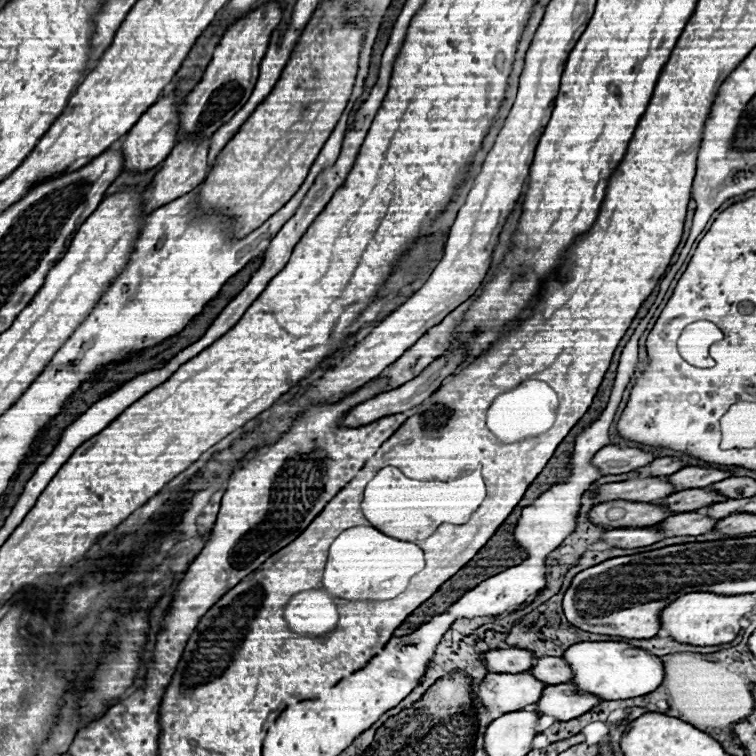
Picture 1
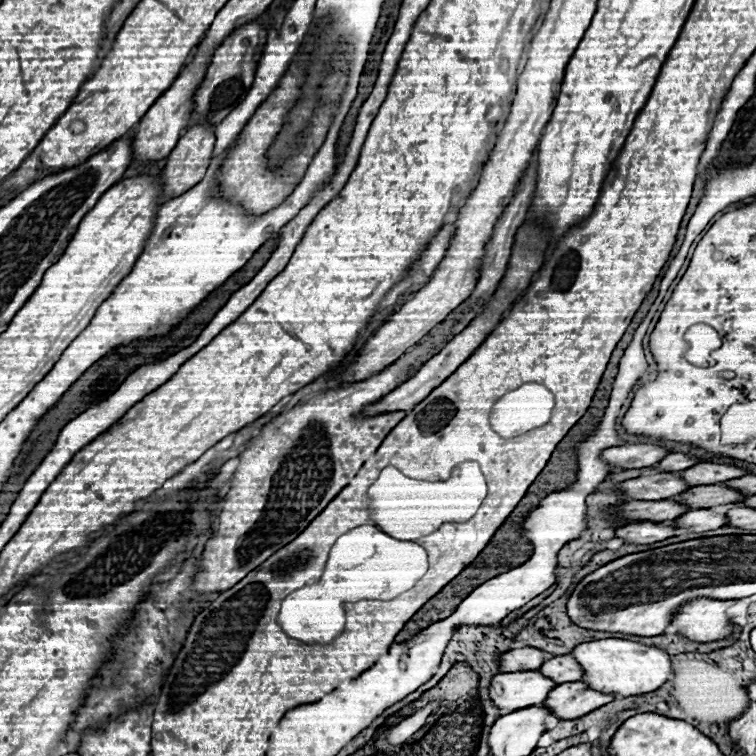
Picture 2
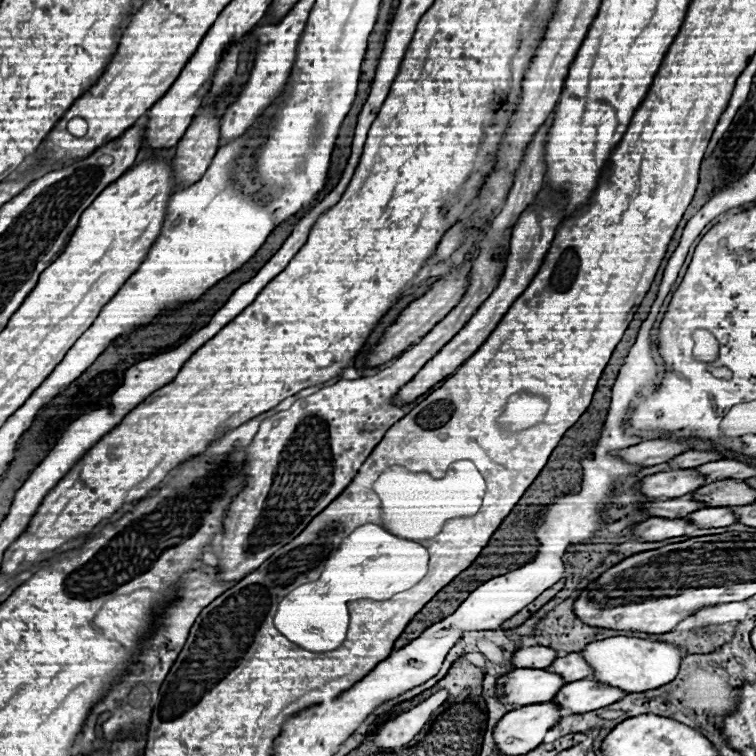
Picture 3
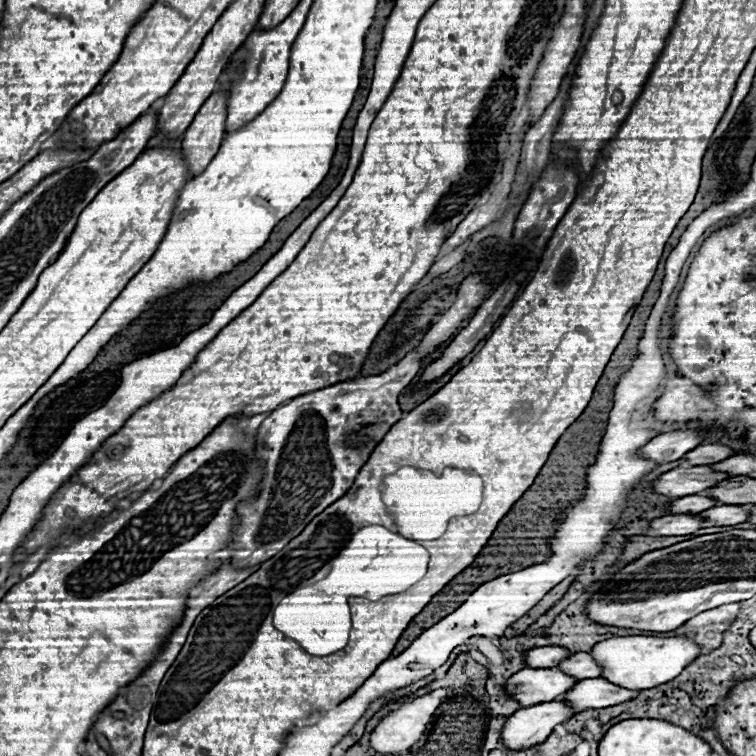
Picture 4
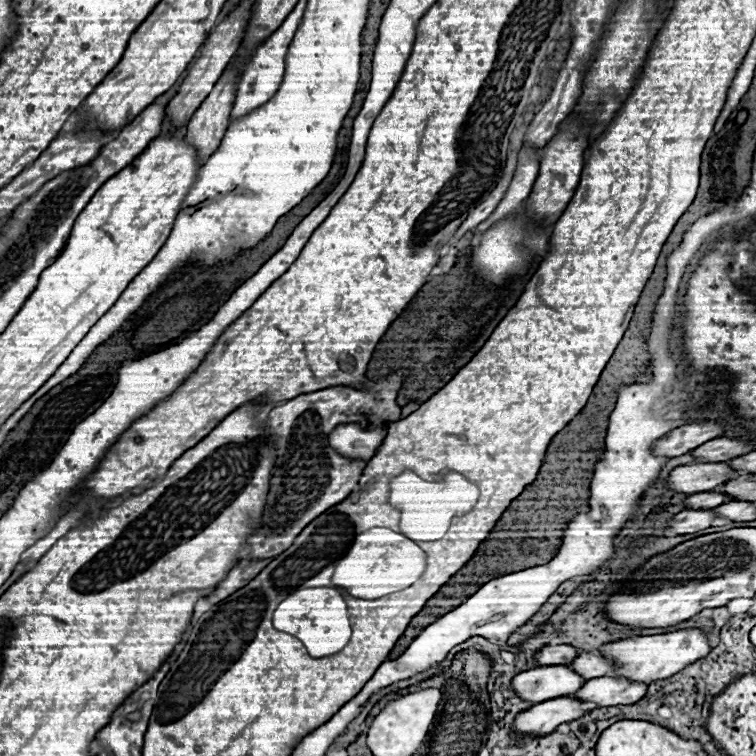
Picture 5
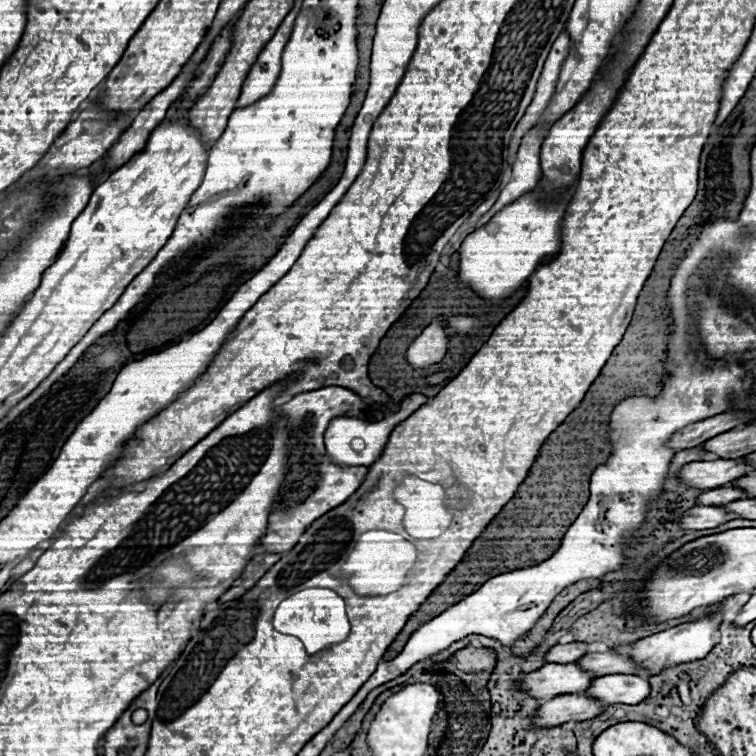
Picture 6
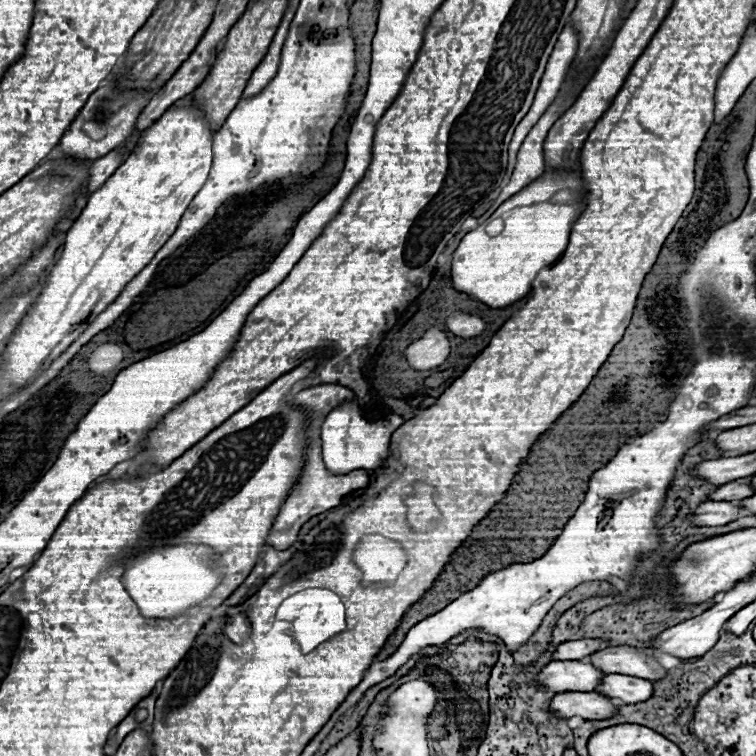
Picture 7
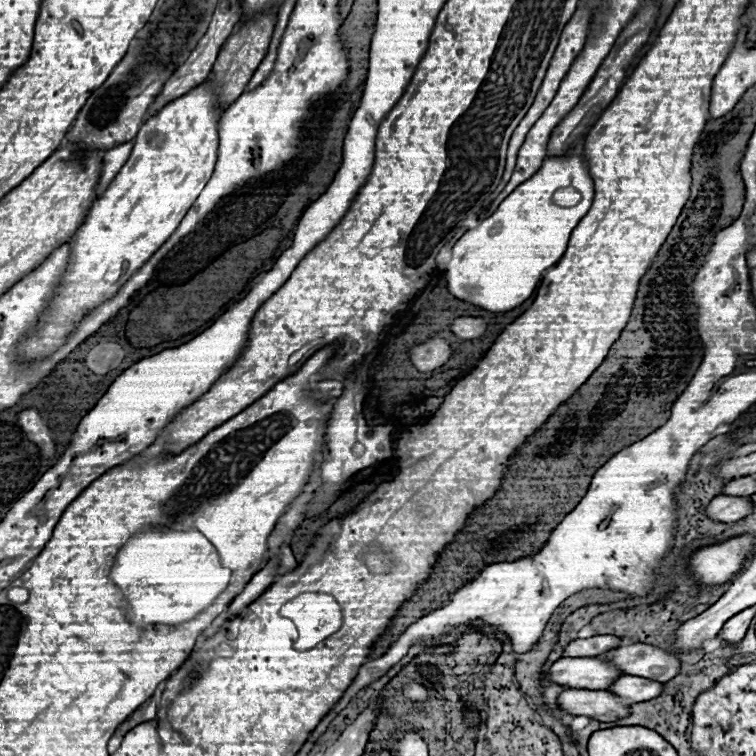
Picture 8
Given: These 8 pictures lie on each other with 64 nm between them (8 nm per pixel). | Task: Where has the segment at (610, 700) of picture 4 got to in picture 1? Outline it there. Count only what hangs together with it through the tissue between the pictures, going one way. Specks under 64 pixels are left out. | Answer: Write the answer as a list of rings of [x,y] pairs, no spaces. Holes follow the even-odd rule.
[[[568,682],[568,684],[548,686],[540,702],[536,702],[536,708],[540,710],[540,714],[554,716],[556,720],[568,720],[568,718],[578,718],[580,714],[592,710],[592,706],[598,706],[600,702],[604,700],[588,692],[582,694],[576,684]]]

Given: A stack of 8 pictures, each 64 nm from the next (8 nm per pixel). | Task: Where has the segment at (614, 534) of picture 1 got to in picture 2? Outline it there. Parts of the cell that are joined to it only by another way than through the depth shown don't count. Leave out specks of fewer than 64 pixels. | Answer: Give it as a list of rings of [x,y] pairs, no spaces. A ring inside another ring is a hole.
[[[636,522],[616,530],[616,536],[624,538],[624,542],[628,544],[654,544],[678,534],[680,528],[670,522]]]

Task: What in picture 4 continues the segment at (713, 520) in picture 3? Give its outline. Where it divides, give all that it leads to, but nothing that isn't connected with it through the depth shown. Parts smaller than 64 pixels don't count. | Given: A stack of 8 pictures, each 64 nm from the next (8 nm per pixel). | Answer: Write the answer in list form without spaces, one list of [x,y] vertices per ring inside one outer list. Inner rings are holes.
[[[732,504],[714,506],[712,510],[706,510],[702,514],[704,514],[704,518],[714,520],[718,526],[730,526],[730,524],[740,524],[740,522],[748,520],[746,506],[732,506]]]

